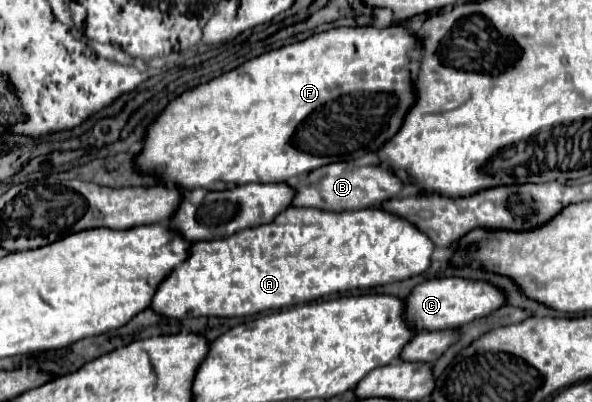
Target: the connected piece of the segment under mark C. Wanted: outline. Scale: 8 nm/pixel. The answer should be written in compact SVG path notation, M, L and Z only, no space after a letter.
M450 276L418 284L406 298L406 302L410 302L410 318L414 318L418 326L422 326L422 330L444 330L450 326L464 326L492 314L506 304L506 294L488 280Z

